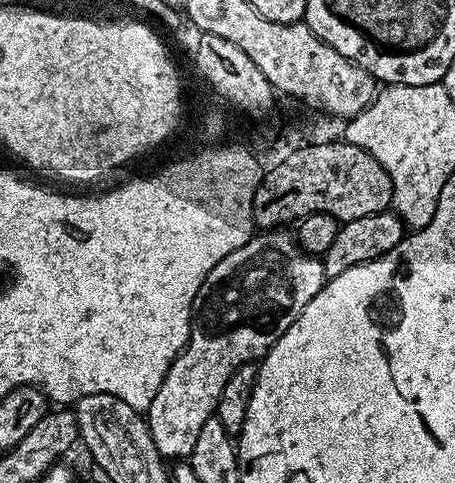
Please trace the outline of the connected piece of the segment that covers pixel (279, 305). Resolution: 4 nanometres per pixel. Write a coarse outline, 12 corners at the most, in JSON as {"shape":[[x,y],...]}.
{"shape":[[256,233],[205,276],[145,411],[190,459],[229,376],[321,292],[322,261]]}

